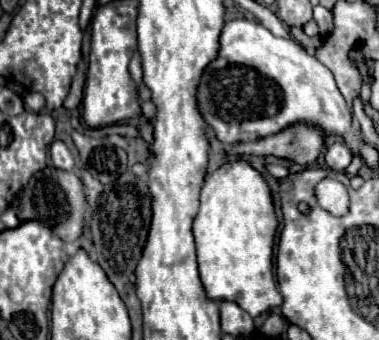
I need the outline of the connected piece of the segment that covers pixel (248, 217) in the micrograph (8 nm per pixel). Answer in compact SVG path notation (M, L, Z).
M244 160L226 162L216 172L206 176L200 192L200 210L194 220L194 238L196 238L200 280L210 300L236 302L252 318L283 303L282 294L278 291L272 274L272 244L274 244L276 228L278 228L278 220L274 214L270 188L262 178L262 174L256 172L248 162Z

